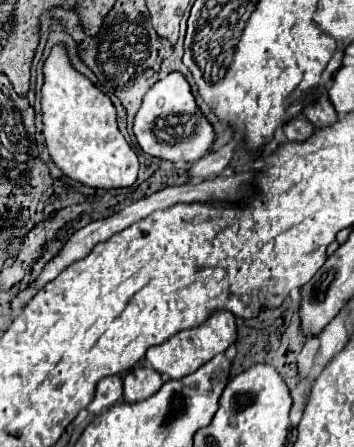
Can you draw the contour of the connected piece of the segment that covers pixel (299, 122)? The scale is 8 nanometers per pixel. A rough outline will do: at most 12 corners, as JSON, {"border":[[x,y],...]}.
{"border":[[305,117],[283,125],[287,141],[305,141],[313,125]]}

